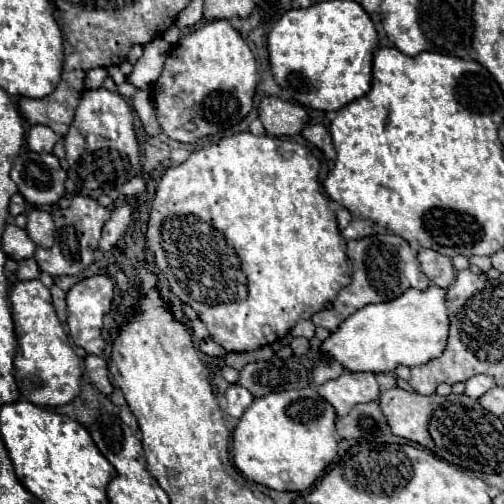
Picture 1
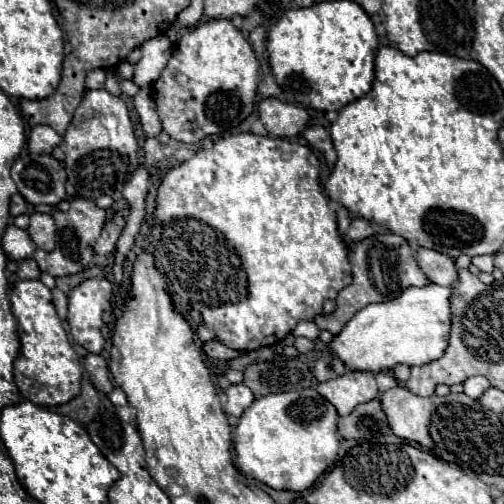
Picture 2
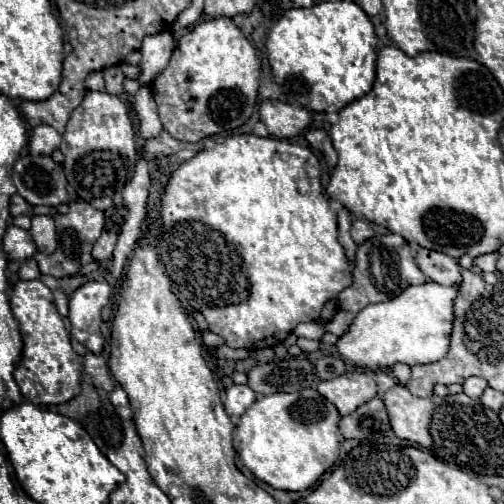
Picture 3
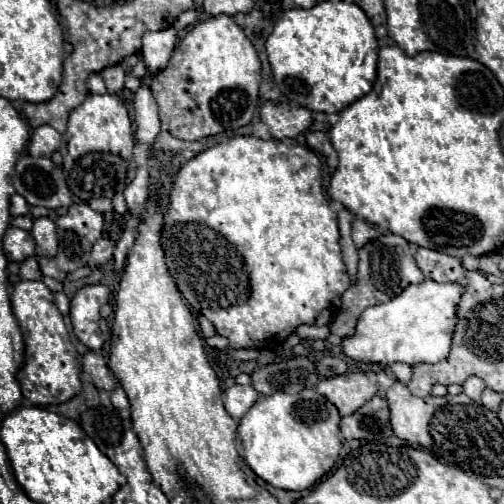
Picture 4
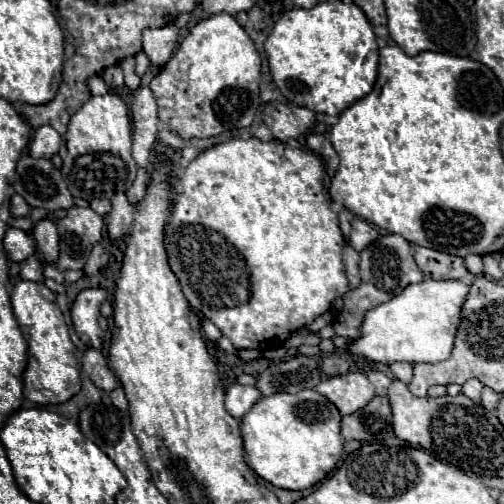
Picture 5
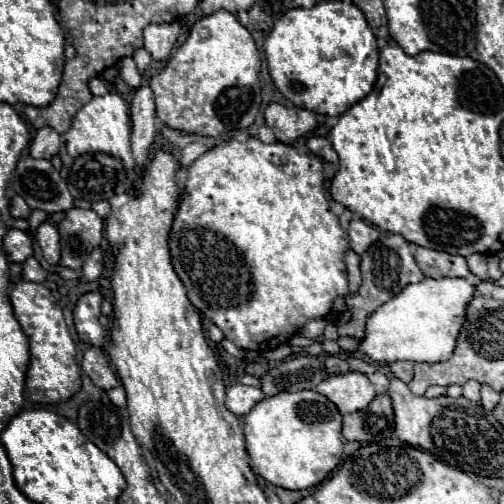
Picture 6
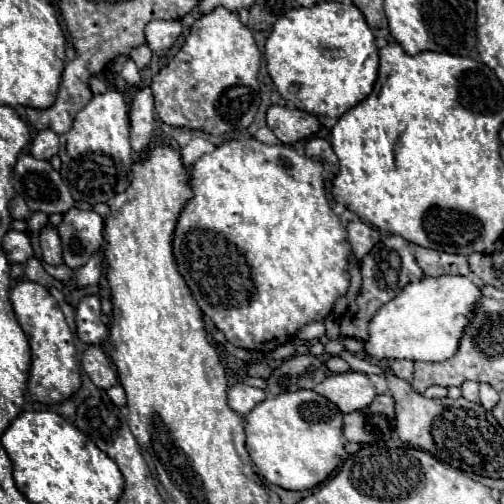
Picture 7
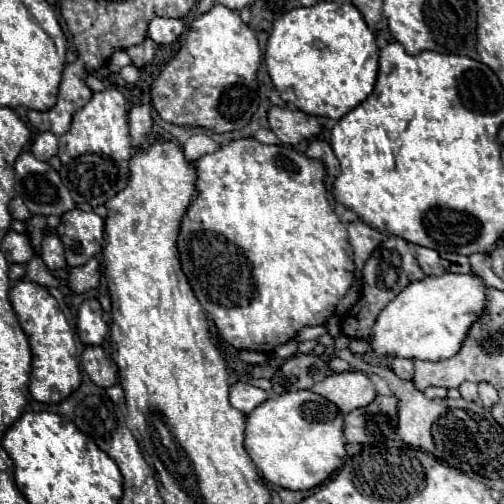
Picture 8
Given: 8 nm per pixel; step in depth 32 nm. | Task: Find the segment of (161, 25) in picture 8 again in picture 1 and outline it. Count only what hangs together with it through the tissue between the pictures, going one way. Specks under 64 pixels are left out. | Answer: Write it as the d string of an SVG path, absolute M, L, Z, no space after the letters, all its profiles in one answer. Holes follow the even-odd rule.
M162 38L144 44L144 54L134 64L126 82L130 82L138 90L148 90L158 80L168 52L170 52L170 44L166 44Z

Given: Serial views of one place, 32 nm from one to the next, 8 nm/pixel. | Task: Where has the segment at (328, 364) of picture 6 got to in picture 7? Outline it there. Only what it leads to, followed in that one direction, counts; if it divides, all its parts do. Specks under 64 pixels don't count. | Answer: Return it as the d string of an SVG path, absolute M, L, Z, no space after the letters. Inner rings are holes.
M330 356L330 358L326 360L326 368L328 368L330 372L336 372L336 374L350 370L350 366L348 366L340 356Z

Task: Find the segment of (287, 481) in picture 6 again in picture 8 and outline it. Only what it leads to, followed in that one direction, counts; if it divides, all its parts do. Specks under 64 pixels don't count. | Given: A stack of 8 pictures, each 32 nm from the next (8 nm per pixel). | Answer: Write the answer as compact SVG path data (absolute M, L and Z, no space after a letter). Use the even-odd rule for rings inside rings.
M300 390L300 392L284 392L276 398L268 398L264 404L256 406L246 416L246 452L256 464L256 468L262 472L262 476L286 490L310 490L322 484L336 468L342 466L346 458L344 450L344 414L338 410L336 404L330 400L318 396L312 390Z

